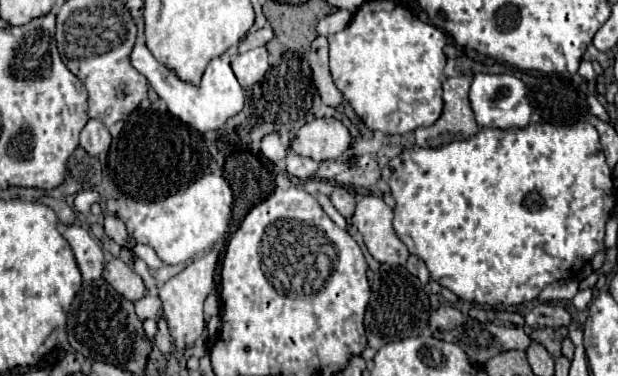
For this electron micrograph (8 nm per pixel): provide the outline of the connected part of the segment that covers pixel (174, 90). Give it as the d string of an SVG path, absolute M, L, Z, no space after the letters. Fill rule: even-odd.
M136 45L132 49L130 59L132 59L134 69L140 71L148 79L148 83L158 93L158 97L168 105L168 111L174 117L178 117L180 121L196 127L202 133L222 127L228 117L240 113L242 107L244 107L244 89L236 81L236 75L234 75L234 71L232 71L232 67L230 67L230 63L226 59L214 57L208 63L208 67L206 67L206 71L202 75L202 81L198 85L182 81L172 69L168 69L166 65L156 61L146 45Z

